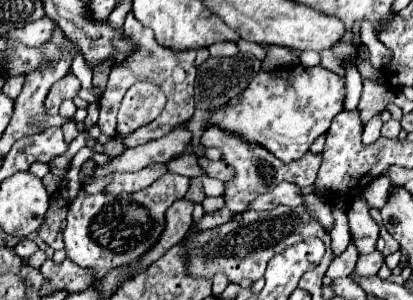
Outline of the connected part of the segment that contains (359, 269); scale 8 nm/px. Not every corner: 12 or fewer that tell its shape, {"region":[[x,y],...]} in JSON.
{"region":[[378,250],[356,262],[356,274],[376,276],[384,256]]}

